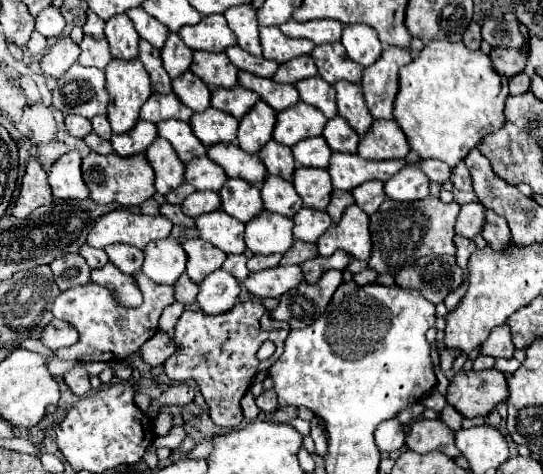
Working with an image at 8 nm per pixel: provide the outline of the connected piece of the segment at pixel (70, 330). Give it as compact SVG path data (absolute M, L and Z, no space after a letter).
M54 318L50 324L44 326L40 342L50 350L66 348L66 346L72 346L72 344L78 342L78 332L68 322L62 322L62 320Z

